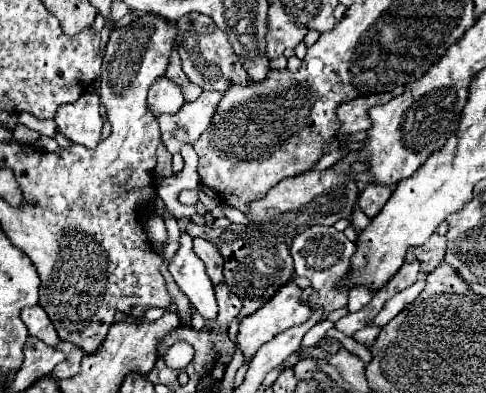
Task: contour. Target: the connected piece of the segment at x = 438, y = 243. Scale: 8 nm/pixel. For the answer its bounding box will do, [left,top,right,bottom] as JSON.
[407,222,447,274]

